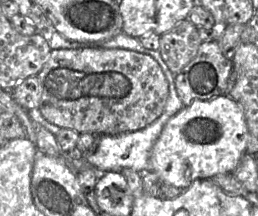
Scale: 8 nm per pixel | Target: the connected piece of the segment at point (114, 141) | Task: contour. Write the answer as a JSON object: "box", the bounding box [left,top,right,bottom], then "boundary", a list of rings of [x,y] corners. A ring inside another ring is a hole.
{"box":[48,31,184,173],"boundary":[[[51,31],[48,36],[48,42],[51,50],[78,48],[126,49],[149,55],[157,61],[168,82],[168,99],[163,113],[154,122],[141,130],[115,135],[101,135],[96,151],[94,153],[89,153],[89,155],[87,156],[87,162],[89,163],[89,165],[100,173],[104,173],[106,171],[121,171],[124,168],[131,168],[136,172],[150,171],[150,154],[154,143],[160,136],[167,121],[175,114],[177,114],[184,106],[176,92],[174,81],[174,76],[176,74],[173,74],[170,71],[170,69],[162,59],[160,52],[144,48],[141,45],[139,39],[128,36],[123,32],[106,41],[81,43],[68,40],[60,35],[59,32]]]}

